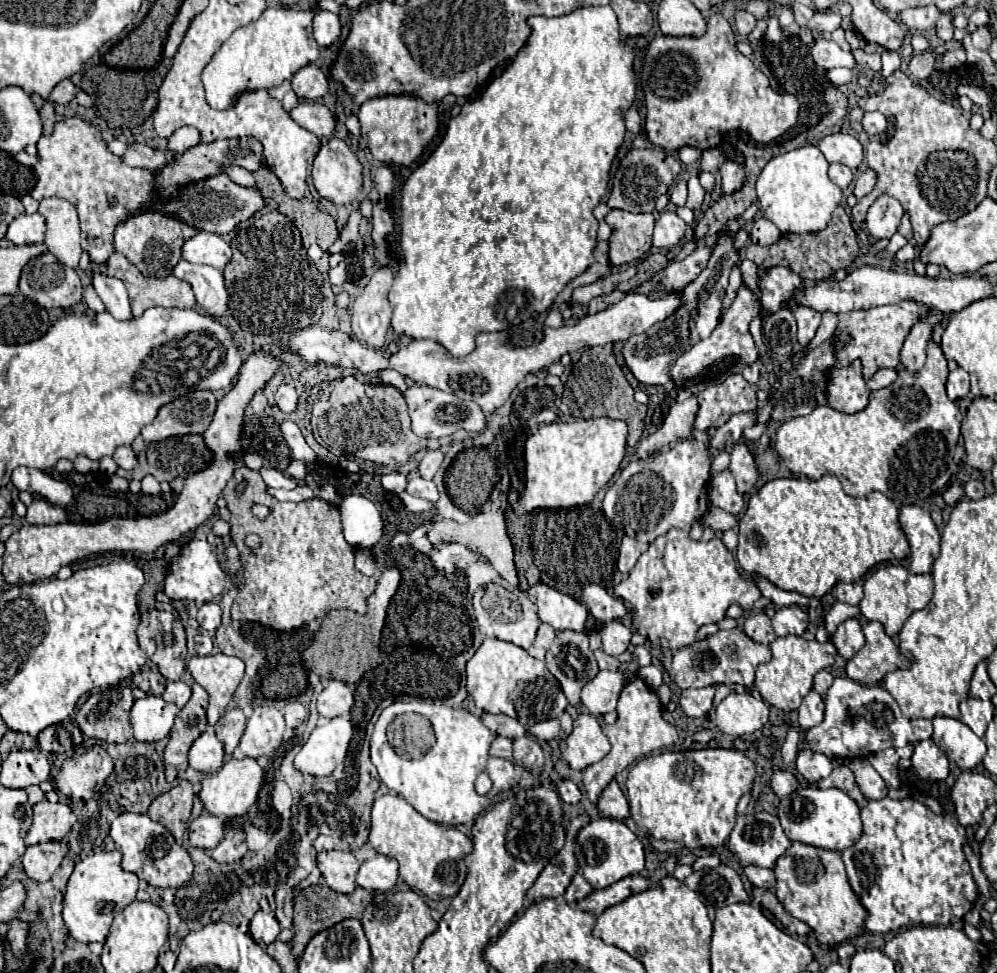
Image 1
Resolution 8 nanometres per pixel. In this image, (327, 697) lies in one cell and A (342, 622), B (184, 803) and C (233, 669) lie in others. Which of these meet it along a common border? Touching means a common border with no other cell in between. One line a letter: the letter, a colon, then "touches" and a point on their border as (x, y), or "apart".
A: touches (343, 681)
B: apart
C: apart

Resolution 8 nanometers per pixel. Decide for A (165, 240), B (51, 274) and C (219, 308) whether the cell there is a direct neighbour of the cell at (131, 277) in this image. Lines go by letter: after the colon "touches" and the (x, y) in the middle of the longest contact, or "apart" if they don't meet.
A: touches (138, 268)
B: apart
C: touches (188, 284)

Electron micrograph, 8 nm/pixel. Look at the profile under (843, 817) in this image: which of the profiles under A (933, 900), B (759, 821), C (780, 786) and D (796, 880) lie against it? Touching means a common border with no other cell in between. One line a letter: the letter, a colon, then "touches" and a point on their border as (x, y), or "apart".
A: touches (860, 835)
B: touches (783, 828)
C: touches (790, 793)
D: touches (816, 846)

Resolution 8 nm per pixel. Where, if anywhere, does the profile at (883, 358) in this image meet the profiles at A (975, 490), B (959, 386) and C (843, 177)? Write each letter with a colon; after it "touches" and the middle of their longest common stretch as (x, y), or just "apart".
A: apart
B: apart
C: apart

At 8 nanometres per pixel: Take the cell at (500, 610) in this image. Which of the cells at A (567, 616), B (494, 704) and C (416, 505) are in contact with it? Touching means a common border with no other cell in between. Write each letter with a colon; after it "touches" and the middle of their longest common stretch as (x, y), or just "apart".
A: touches (536, 610)
B: touches (508, 642)
C: apart

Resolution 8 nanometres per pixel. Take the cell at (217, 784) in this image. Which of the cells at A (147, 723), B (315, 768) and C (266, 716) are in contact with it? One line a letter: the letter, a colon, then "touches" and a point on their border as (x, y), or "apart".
A: apart
B: apart
C: touches (249, 756)

